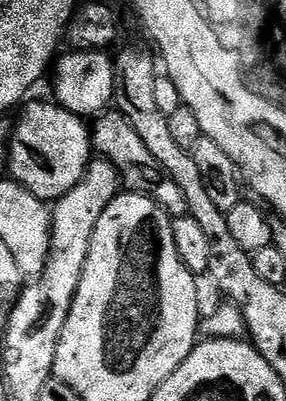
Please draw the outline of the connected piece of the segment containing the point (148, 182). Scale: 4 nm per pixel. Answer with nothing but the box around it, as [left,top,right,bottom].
[90,113,188,217]

